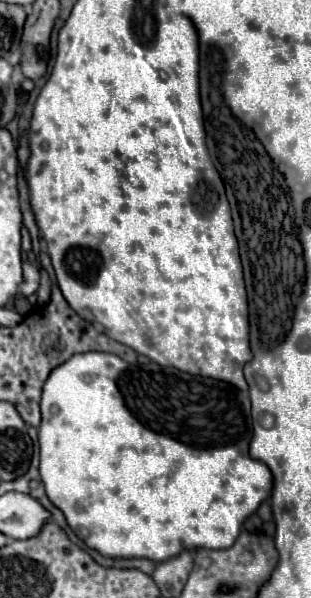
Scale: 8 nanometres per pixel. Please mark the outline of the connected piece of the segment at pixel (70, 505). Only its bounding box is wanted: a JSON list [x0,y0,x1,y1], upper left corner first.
[39,352,273,562]

